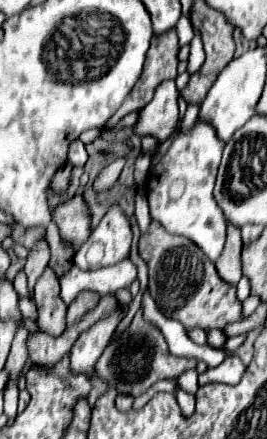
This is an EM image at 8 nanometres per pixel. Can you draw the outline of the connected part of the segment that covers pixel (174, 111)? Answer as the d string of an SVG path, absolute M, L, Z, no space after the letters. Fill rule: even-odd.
M164 80L156 90L154 98L138 112L138 122L134 124L134 134L154 136L158 142L164 142L178 124L178 88L174 80Z

